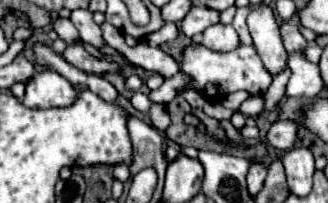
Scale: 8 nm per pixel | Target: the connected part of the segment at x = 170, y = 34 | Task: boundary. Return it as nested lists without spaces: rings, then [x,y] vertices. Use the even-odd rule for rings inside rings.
[[[168,22],[168,24],[164,24],[164,26],[162,26],[162,30],[160,30],[160,32],[146,36],[146,42],[148,42],[148,44],[152,44],[152,46],[160,46],[160,44],[164,44],[164,42],[176,40],[176,38],[178,38],[178,34],[180,34],[178,24],[176,24],[176,22]]]

